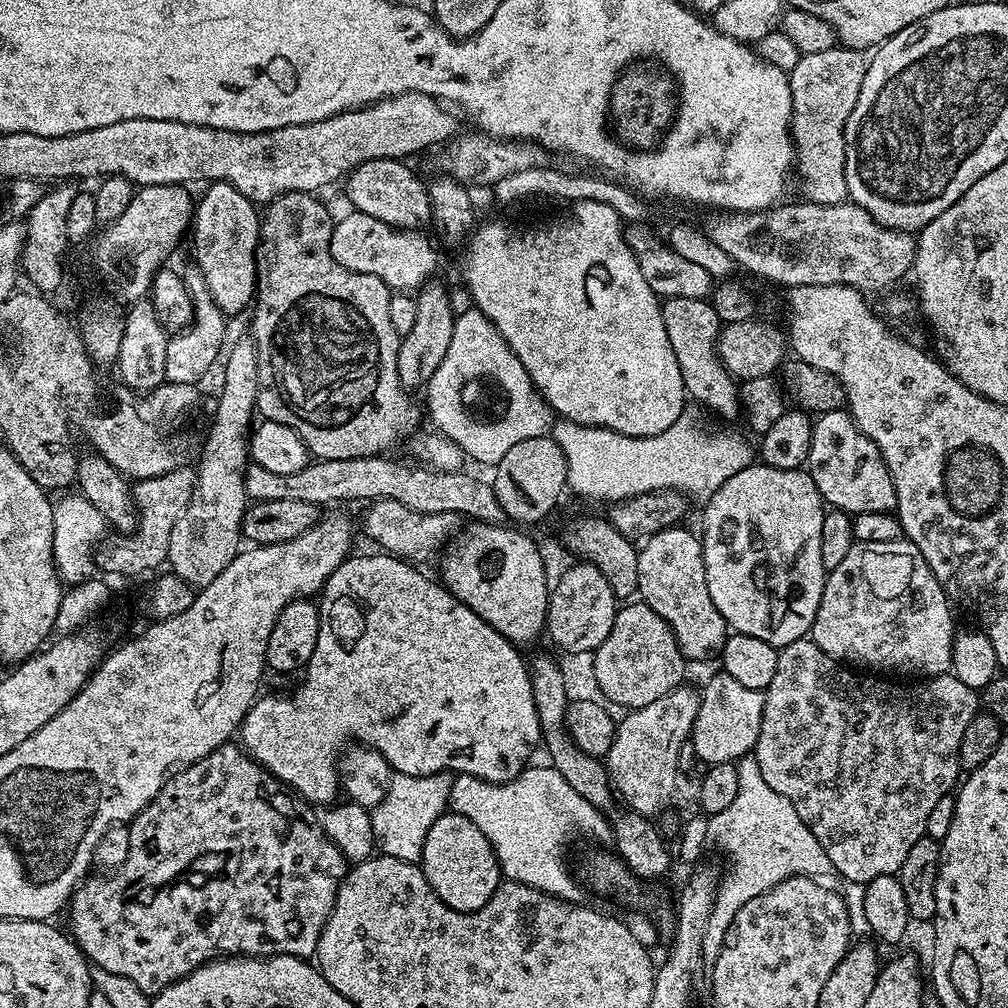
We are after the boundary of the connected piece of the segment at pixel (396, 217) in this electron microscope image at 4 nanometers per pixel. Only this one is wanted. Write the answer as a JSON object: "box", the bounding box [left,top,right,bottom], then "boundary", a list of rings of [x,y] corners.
{"box":[346,160,432,230],"boundary":[[[367,160],[353,168],[346,177],[348,200],[355,211],[370,218],[378,218],[391,228],[416,230],[420,224],[432,220],[432,204],[428,201],[428,189],[407,168],[404,160]]]}

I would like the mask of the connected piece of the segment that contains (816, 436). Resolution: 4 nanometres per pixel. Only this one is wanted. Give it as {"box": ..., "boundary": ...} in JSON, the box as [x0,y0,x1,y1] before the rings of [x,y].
{"box":[806,411,896,514],"boundary":[[[847,411],[821,412],[813,419],[806,470],[825,505],[833,509],[849,514],[895,509],[896,491],[886,462],[878,446],[858,430]]]}

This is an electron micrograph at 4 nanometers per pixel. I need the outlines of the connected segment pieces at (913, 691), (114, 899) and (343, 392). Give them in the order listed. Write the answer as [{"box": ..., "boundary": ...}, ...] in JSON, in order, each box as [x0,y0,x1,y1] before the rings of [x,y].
[{"box":[754,638,982,885],"boundary":[[[810,638],[795,640],[784,648],[779,649],[778,670],[774,670],[774,678],[770,678],[770,686],[763,689],[764,709],[762,710],[762,726],[756,739],[754,755],[762,777],[770,789],[786,798],[794,806],[802,822],[810,828],[822,850],[832,863],[832,871],[840,875],[842,881],[849,884],[858,883],[866,885],[874,878],[883,876],[896,876],[902,862],[906,862],[906,854],[918,838],[922,838],[926,830],[926,818],[930,809],[936,805],[938,798],[949,795],[957,787],[962,776],[960,767],[960,747],[962,734],[966,734],[966,726],[981,711],[982,696],[977,689],[966,686],[966,682],[958,682],[958,678],[951,674],[942,676],[929,676],[917,679],[916,684],[891,684],[888,680],[875,680],[875,675],[859,676],[859,671],[845,666],[841,661],[830,658]]]},{"box":[66,742,346,994],"boundary":[[[229,742],[221,748],[215,748],[210,754],[206,754],[206,758],[195,760],[183,770],[173,771],[160,787],[159,794],[130,821],[130,854],[126,854],[126,862],[122,862],[122,866],[111,874],[105,875],[108,876],[105,880],[100,876],[93,880],[85,879],[72,893],[72,899],[66,908],[68,920],[72,923],[72,939],[95,967],[110,974],[122,974],[122,978],[130,978],[130,982],[134,982],[138,990],[149,994],[161,992],[166,986],[189,976],[208,961],[225,956],[315,957],[318,940],[332,913],[340,881],[344,879],[346,859],[338,846],[324,833],[317,813],[312,812],[315,812],[313,805],[296,795],[271,772],[267,772],[239,743]]]},{"box":[251,192,422,461],"boundary":[[[287,192],[267,205],[262,212],[262,248],[268,251],[268,265],[258,272],[258,283],[254,297],[252,312],[251,339],[256,341],[258,354],[258,394],[256,395],[256,412],[263,419],[282,422],[282,426],[290,426],[302,438],[309,453],[317,461],[322,460],[353,460],[363,456],[379,456],[387,453],[387,448],[398,443],[400,439],[411,437],[417,431],[422,412],[412,405],[409,389],[400,385],[398,378],[398,350],[402,337],[394,330],[390,322],[390,298],[393,289],[388,287],[387,280],[374,274],[362,274],[354,270],[346,270],[330,254],[330,238],[334,227],[334,216],[328,213],[328,208],[311,192]]]}]

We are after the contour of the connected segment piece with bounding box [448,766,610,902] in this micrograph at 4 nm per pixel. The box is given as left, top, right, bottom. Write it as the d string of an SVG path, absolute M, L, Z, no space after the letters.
M529 766L505 784L486 782L477 776L457 775L452 781L448 808L470 818L470 822L486 834L504 880L516 880L569 902L579 901L581 897L575 878L564 865L564 847L576 835L606 841L610 836L605 813L586 802L586 798L582 798L582 794L568 785L566 778L551 766Z

